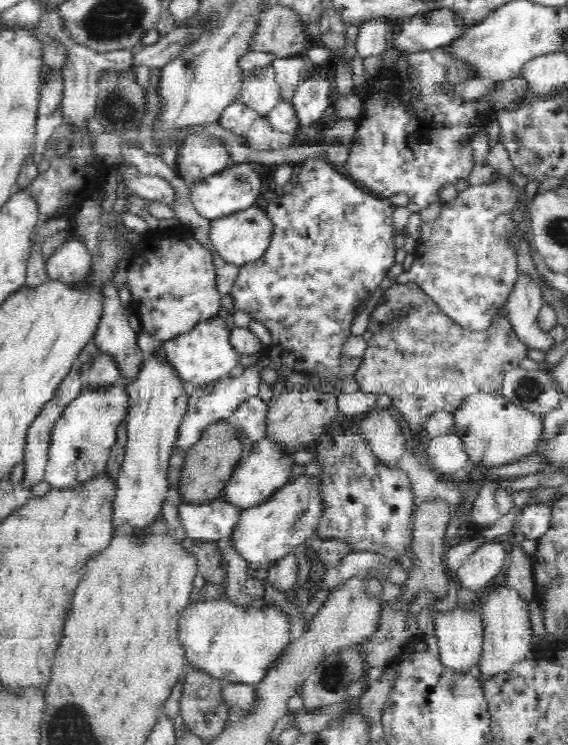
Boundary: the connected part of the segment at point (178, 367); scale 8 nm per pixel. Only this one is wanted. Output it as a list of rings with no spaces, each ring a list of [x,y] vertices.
[[[217,316],[199,322],[190,332],[163,341],[166,353],[163,360],[172,367],[179,380],[191,382],[192,385],[199,388],[209,386],[224,376],[228,376],[232,372],[232,368],[238,366],[239,356],[232,350],[232,345],[228,342],[228,330],[225,321]]]

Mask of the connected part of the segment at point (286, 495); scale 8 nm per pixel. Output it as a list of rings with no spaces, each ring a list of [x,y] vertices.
[[[299,475],[294,482],[287,482],[259,506],[242,510],[227,537],[233,551],[250,569],[272,566],[280,558],[289,555],[306,536],[312,537],[321,514],[317,482],[312,477]]]

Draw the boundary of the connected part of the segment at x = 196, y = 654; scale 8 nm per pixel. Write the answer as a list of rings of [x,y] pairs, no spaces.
[[[227,598],[192,601],[179,614],[177,636],[184,649],[187,670],[196,669],[213,679],[255,685],[290,641],[286,614],[276,608],[244,611]]]

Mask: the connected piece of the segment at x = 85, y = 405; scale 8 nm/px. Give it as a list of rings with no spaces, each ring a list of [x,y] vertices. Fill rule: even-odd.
[[[120,386],[106,387],[102,391],[83,390],[61,415],[50,430],[45,454],[44,478],[55,488],[69,488],[86,481],[93,473],[104,470],[110,446],[116,441],[116,428],[125,420],[128,393]]]

